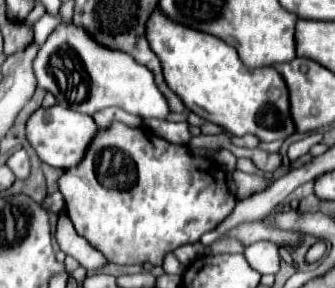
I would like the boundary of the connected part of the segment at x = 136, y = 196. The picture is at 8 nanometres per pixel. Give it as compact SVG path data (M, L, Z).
M113 122L111 128L101 130L101 132L95 136L95 140L91 142L89 152L87 152L87 156L83 158L83 162L81 162L79 166L67 170L67 172L59 178L59 190L61 190L61 194L65 196L67 216L69 216L69 220L73 222L75 230L77 230L83 238L87 238L87 242L91 242L91 246L93 246L95 250L99 250L101 254L105 254L107 262L121 264L121 266L125 266L125 264L145 264L145 262L149 262L149 264L153 264L153 266L161 266L161 264L163 264L163 258L165 258L169 252L173 252L175 248L179 248L179 246L183 246L183 244L195 244L195 242L199 242L199 238L201 238L205 232L213 230L227 214L231 214L231 210L235 208L235 198L233 198L233 196L229 194L229 190L227 190L227 178L225 178L225 176L227 176L227 172L225 172L215 160L191 156L189 150L187 150L187 146L171 144L171 142L167 142L167 140L163 140L163 138L151 134L151 132L145 130L145 128L137 128L137 130L135 130L135 128L129 128L129 126L125 126L125 124Z

